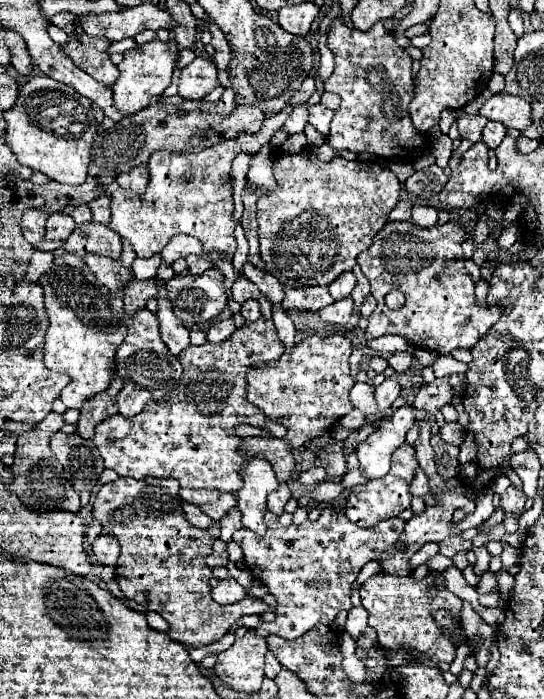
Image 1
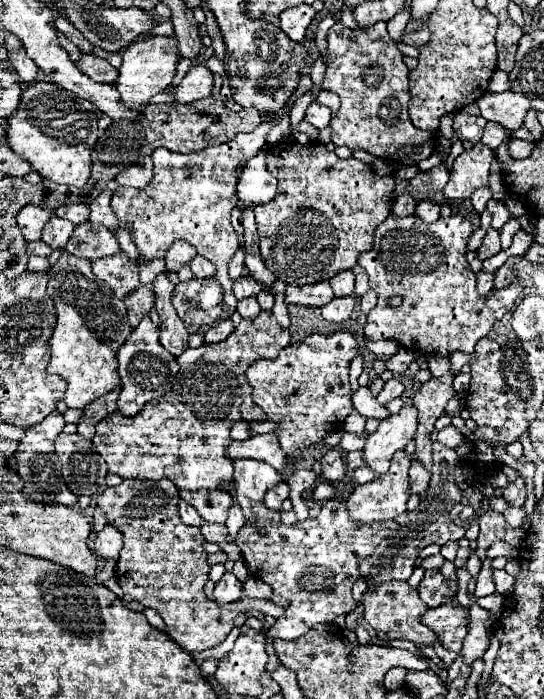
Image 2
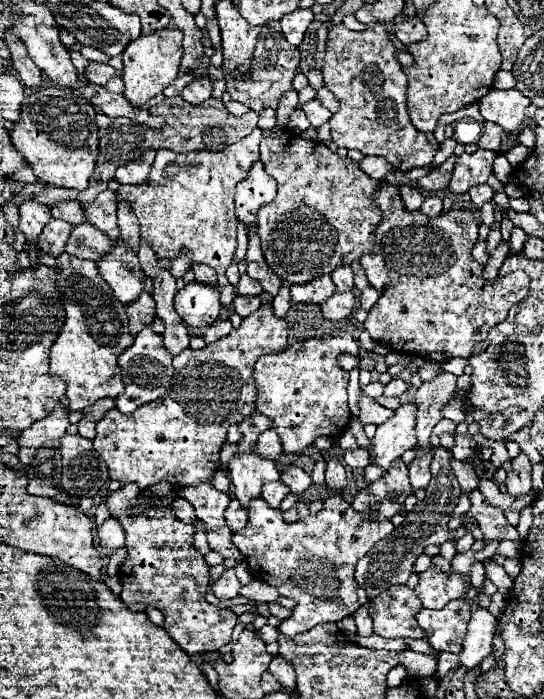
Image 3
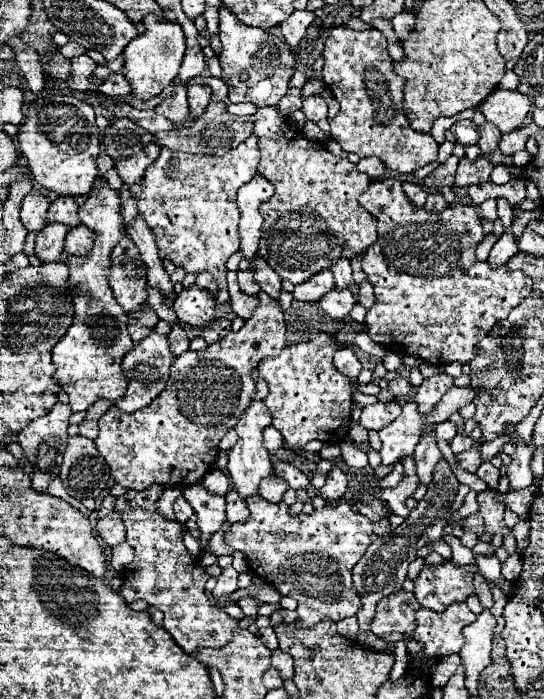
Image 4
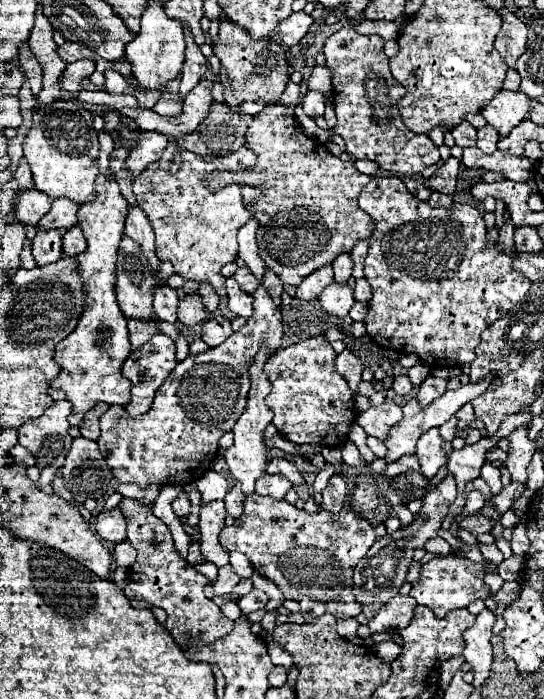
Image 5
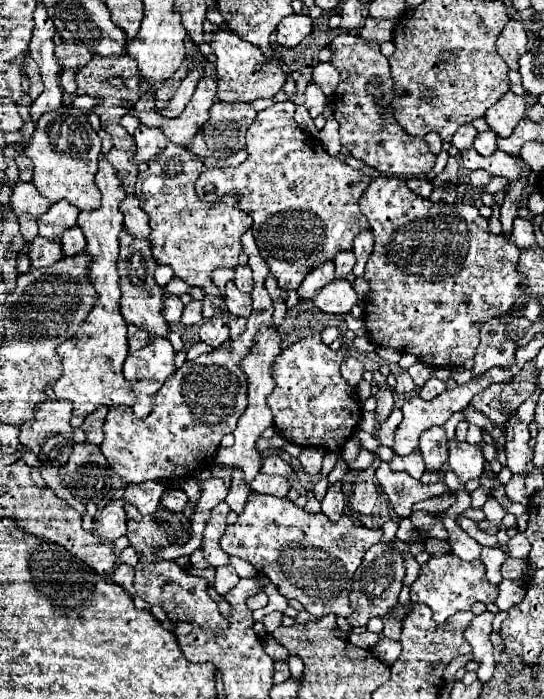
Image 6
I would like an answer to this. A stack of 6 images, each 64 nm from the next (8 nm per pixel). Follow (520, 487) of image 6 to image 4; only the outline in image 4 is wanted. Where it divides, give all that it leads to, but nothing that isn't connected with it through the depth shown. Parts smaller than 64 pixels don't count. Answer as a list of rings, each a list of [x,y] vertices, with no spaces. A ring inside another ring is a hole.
[[[480,492],[478,494],[478,504],[480,504],[480,514],[484,518],[484,524],[486,524],[486,532],[488,534],[506,534],[510,532],[510,528],[506,528],[502,516],[504,516],[504,510],[506,510],[506,504],[504,504],[504,494],[492,494],[492,492]]]

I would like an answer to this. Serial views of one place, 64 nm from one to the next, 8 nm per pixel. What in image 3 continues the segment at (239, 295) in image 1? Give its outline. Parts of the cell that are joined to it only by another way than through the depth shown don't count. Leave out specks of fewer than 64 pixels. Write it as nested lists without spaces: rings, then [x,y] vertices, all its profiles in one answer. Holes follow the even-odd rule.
[[[242,274],[240,282],[238,282],[238,292],[242,296],[260,296],[262,294],[262,286],[260,286],[258,280],[250,278],[248,274]]]

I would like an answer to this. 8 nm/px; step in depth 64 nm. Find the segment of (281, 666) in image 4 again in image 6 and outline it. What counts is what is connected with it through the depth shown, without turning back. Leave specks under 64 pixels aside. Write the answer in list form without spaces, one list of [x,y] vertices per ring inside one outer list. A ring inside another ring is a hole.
[[[272,636],[264,640],[264,652],[274,660],[288,660],[288,650],[282,644],[278,644]]]

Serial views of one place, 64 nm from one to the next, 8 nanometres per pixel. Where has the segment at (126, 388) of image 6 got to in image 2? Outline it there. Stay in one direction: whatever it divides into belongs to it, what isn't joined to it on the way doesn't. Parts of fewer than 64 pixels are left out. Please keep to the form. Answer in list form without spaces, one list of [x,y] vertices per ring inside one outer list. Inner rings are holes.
[[[104,190],[90,206],[90,220],[92,222],[98,222],[102,226],[108,226],[108,230],[116,232],[118,230],[118,218],[110,206],[110,198],[112,198],[112,192],[110,190]],[[60,256],[50,268],[48,296],[56,304],[58,322],[52,332],[50,350],[52,358],[48,374],[58,374],[68,382],[64,402],[68,408],[84,408],[106,392],[120,388],[116,352],[128,340],[132,328],[128,324],[126,306],[120,298],[112,296],[102,280],[92,274],[92,264],[80,264],[76,256]]]

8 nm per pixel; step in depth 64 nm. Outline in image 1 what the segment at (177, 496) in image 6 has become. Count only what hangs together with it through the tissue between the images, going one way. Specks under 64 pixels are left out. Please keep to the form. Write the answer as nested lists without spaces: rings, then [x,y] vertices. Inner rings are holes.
[[[184,502],[184,504],[182,504],[182,510],[184,510],[184,514],[186,514],[186,520],[188,520],[192,526],[208,528],[208,526],[212,524],[212,520],[208,520],[208,516],[204,516],[204,512],[200,512],[200,508],[196,508],[194,504]]]

